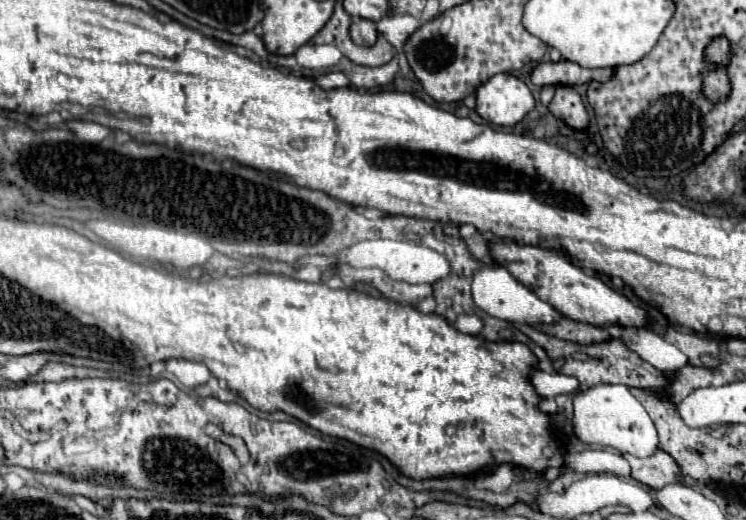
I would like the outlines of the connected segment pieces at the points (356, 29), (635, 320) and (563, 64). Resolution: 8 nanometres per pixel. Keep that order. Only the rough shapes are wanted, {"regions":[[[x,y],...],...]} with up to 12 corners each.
{"regions":[[[354,19],[352,41],[360,47],[372,47],[378,27],[368,19]],[[492,243],[492,257],[574,321],[648,327],[650,315],[562,251]],[[572,61],[540,63],[532,83],[580,85],[592,81],[592,71]]]}

